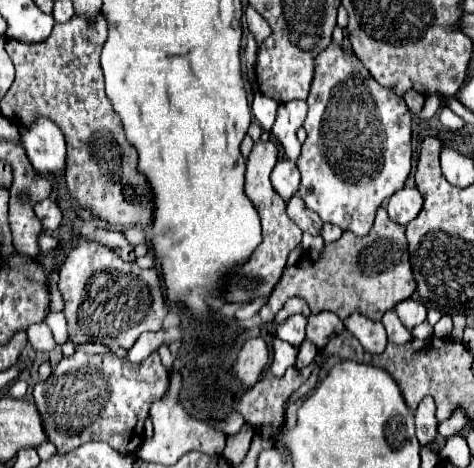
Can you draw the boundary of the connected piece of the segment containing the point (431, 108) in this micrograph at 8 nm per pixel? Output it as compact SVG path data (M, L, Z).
M430 94L430 96L426 96L426 104L424 104L424 110L418 114L418 118L424 118L424 120L428 120L428 118L432 118L438 110L440 110L440 106L442 106L442 94Z

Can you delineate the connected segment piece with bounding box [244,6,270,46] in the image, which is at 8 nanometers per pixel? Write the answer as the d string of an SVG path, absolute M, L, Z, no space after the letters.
M246 6L244 14L246 14L248 30L256 36L256 42L258 42L258 46L260 46L260 44L270 36L270 26L268 26L268 22L266 22L252 6Z

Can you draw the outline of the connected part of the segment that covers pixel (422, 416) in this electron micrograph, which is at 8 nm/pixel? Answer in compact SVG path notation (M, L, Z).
M432 396L424 398L420 406L414 410L414 424L416 424L416 436L420 444L430 444L436 436L436 426L438 426Z

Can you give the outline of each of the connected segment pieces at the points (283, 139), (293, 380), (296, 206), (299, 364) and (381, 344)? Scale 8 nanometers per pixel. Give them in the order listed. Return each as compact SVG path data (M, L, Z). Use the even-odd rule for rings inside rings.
M294 100L288 104L280 104L276 122L272 126L272 134L280 140L284 154L296 162L300 158L300 142L296 138L298 128L302 126L304 118L308 114L308 104L304 100Z
M288 368L282 378L266 374L240 398L234 410L238 410L246 422L254 424L256 428L262 428L266 424L278 426L284 422L286 398L300 386L302 376L296 368Z
M298 194L292 196L292 200L288 202L288 216L300 226L302 232L308 232L312 236L320 234L320 228L322 228L322 220L320 216L316 216L316 212L312 212L304 200L300 200Z
M304 340L304 344L300 344L298 348L298 360L296 360L296 368L302 370L304 366L308 366L318 354L318 348L310 342L310 340Z
M358 312L348 316L344 320L346 330L358 338L358 342L364 346L370 354L380 354L386 348L386 328L382 322L374 322Z

